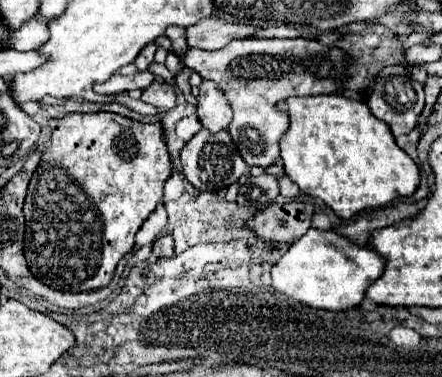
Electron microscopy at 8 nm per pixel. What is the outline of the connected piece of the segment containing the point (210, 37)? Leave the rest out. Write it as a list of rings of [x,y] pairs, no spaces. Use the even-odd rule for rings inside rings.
[[[209,17],[209,19],[201,19],[197,25],[187,27],[185,31],[187,31],[187,47],[221,49],[233,39],[251,37],[257,31],[257,27],[227,23],[223,19]]]

